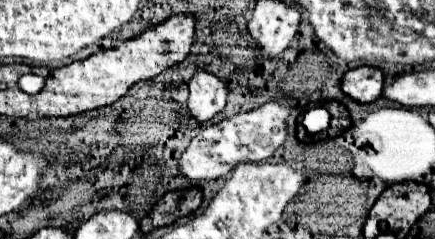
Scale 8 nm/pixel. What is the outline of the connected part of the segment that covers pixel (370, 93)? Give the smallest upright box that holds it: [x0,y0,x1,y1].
[340,66,384,104]

